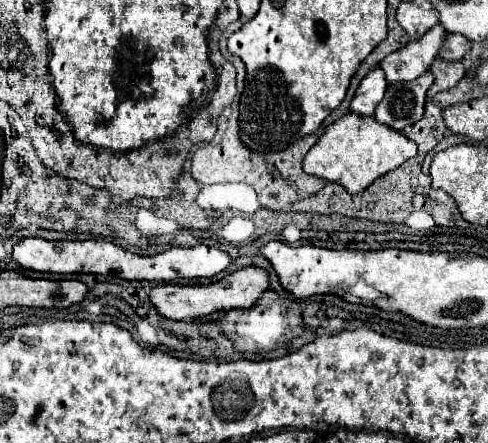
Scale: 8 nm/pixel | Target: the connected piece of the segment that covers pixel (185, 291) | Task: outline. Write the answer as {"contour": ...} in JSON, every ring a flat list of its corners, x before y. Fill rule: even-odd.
{"contour":[[242,267,230,275,226,275,224,279,210,283,210,285,158,285,150,291,150,301,154,303,154,307,158,309,160,315,168,317,168,319,176,319,176,321,184,321,184,319,196,319,196,317,204,317,210,315,214,311,228,311,228,309,248,309,252,307,260,295,264,291,268,291,270,287,270,275,268,271,264,271,262,267]]}

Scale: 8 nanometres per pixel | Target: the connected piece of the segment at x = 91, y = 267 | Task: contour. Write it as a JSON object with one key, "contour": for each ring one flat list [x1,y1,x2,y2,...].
{"contour":[[26,237,20,239,12,247,12,259,32,271,42,271,42,273,116,273,120,279,128,281,172,281,178,277,194,279,194,277,212,277,220,271,224,271,230,265,228,253,216,249,216,247,206,247,206,245,196,245,196,247,174,247,168,249,160,255,154,257,142,257,134,255,120,245,114,245,110,241,48,241,40,237]]}

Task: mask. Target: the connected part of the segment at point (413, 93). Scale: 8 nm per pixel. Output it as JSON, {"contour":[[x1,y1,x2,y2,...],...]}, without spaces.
{"contour":[[426,71,414,81,398,81,392,83,376,107,376,121,402,131,408,125,414,125,424,115,424,101,430,85,434,83,434,75]]}

